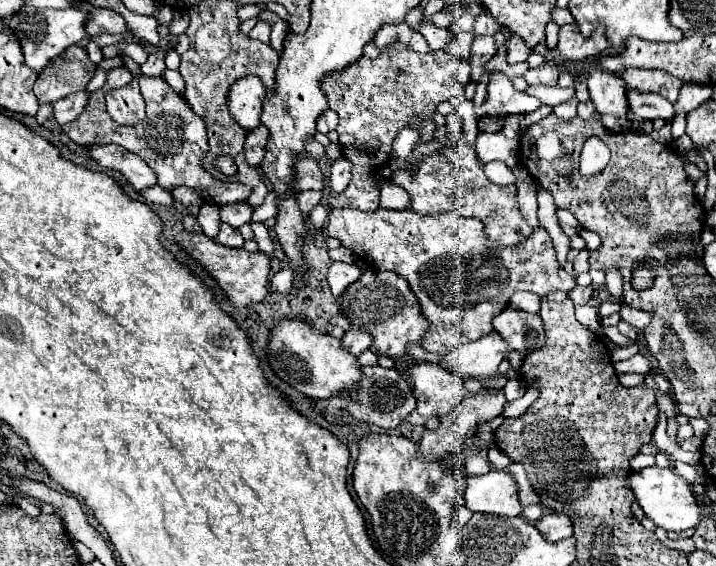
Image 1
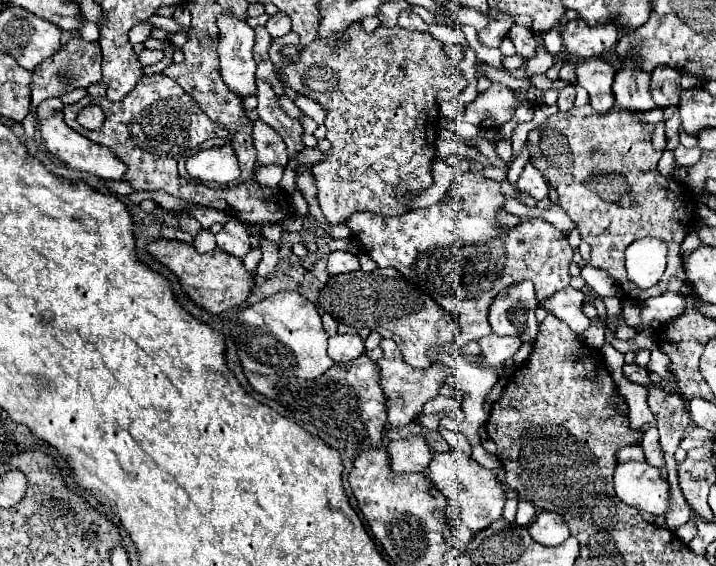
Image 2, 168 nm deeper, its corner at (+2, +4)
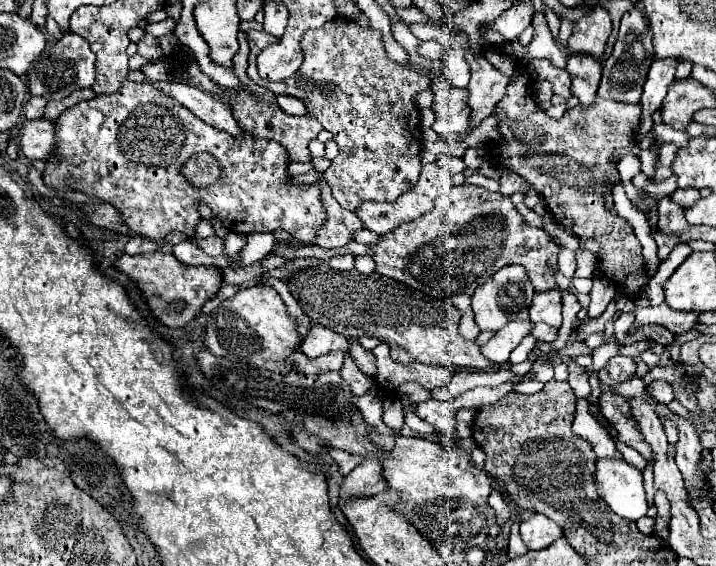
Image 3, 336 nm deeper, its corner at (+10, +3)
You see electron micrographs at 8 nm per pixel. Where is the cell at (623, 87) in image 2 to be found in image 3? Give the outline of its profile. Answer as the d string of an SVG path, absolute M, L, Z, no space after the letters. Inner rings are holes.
M634 7L632 11L624 13L614 51L604 61L598 97L624 101L624 103L640 103L642 85L644 85L644 79L648 75L650 65L652 65L652 33L648 31L648 23L646 23L642 11Z

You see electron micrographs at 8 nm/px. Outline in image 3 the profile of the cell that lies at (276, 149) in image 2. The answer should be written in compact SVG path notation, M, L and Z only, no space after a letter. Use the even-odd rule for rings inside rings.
M148 81L148 83L154 85L156 89L160 89L162 93L166 93L168 97L176 99L178 103L182 103L184 107L188 107L204 123L208 123L216 129L222 129L222 131L230 133L232 137L244 135L244 129L240 129L240 125L234 119L232 103L212 99L212 97L204 95L202 91L198 91L196 87L180 85L180 83L174 83L174 81Z

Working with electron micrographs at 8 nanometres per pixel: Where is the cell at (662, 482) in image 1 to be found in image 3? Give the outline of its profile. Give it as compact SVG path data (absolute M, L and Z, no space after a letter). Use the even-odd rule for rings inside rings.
M624 459L596 461L596 487L610 509L630 521L646 515L646 491L642 473Z

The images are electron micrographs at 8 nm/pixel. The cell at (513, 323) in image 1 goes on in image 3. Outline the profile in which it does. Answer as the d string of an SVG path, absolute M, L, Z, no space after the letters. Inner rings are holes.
M520 265L502 267L488 279L488 283L478 287L472 295L472 309L474 309L476 325L480 327L480 331L500 331L510 321L526 321L532 295L534 295L532 283L528 283L528 275L524 267Z

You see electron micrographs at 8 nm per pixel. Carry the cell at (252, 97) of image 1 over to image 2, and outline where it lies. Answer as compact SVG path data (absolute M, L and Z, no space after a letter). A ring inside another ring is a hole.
M224 12L218 18L218 43L220 74L226 86L238 96L254 96L254 30L246 24L246 20Z

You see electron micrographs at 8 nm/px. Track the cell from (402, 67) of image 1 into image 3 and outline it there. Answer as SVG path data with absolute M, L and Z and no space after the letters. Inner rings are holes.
M336 17L328 21L320 29L312 29L302 35L302 49L304 49L304 69L296 71L292 77L280 83L270 83L260 77L256 67L258 53L278 41L276 37L268 35L266 31L248 31L250 43L250 57L248 57L248 75L258 85L284 95L300 97L306 105L308 113L320 121L320 125L334 135L334 141L340 145L340 155L332 161L332 165L324 171L324 177L332 189L332 197L348 211L356 211L364 201L378 201L378 203L392 203L402 193L410 191L418 183L418 175L422 169L422 123L420 123L420 109L414 103L416 93L430 87L430 79L408 65L400 65L390 61L382 33L372 27L362 27L356 21Z

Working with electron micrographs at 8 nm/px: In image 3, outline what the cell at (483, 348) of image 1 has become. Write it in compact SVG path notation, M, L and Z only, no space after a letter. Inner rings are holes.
M524 321L524 323L508 323L508 327L502 327L488 343L484 343L480 347L482 355L490 361L490 363L506 363L510 357L510 351L530 333L532 323Z

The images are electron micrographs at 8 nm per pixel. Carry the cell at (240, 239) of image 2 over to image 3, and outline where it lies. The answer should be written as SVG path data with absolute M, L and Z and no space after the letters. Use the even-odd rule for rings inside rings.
M212 235L212 237L208 237L208 239L202 239L202 241L200 241L200 247L202 247L208 255L216 257L216 255L222 255L222 253L224 253L224 239Z

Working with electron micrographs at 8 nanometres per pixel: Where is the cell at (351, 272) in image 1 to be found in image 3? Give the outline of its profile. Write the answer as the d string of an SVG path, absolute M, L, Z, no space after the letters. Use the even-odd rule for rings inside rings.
M336 255L332 259L328 259L328 265L332 269L344 271L344 269L352 269L354 267L354 255Z

